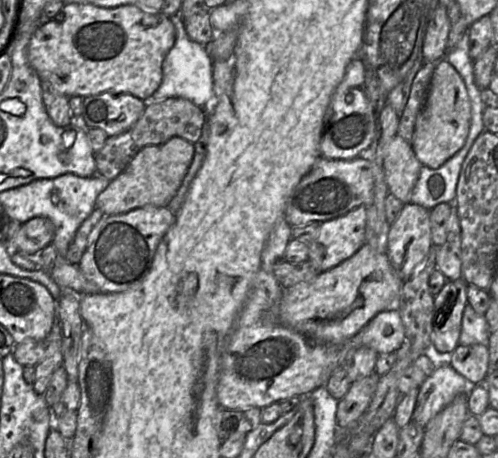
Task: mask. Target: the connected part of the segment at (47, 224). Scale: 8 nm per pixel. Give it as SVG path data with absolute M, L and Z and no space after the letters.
M33 217L21 224L15 235L15 245L23 254L39 254L52 242L55 227L47 217Z

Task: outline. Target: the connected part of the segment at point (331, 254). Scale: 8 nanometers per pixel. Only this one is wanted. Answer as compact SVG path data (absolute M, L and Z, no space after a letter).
M359 206L321 223L315 240L308 243L308 260L320 272L353 256L366 242L366 207Z

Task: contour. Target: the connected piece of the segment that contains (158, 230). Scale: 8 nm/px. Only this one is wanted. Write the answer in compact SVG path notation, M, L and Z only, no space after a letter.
M145 206L105 216L90 232L87 248L77 266L101 292L125 291L146 276L160 241L175 220L176 215L167 207L157 206Z

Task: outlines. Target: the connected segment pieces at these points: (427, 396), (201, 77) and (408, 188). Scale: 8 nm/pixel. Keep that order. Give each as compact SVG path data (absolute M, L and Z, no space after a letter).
M439 363L419 387L412 421L425 427L460 394L469 394L472 385L448 363Z
M180 13L169 16L176 30L176 39L166 54L162 72L163 78L159 88L153 93L152 101L162 101L169 97L183 97L200 107L210 107L214 100L213 60L207 46L193 41L187 34L185 23Z
M396 135L385 149L383 168L389 193L403 204L411 202L411 194L419 178L421 162L411 144Z

